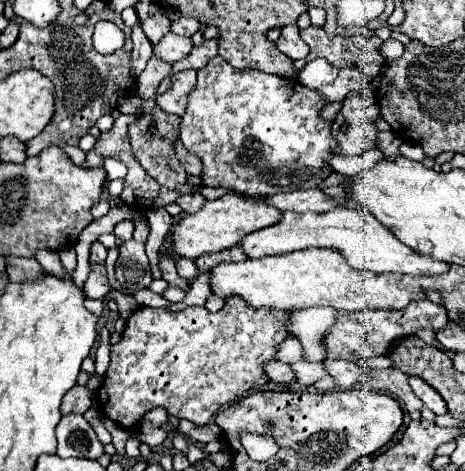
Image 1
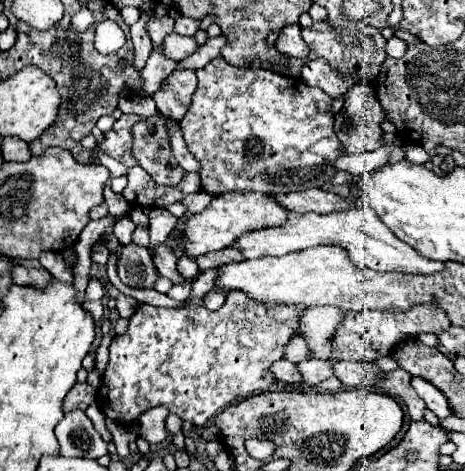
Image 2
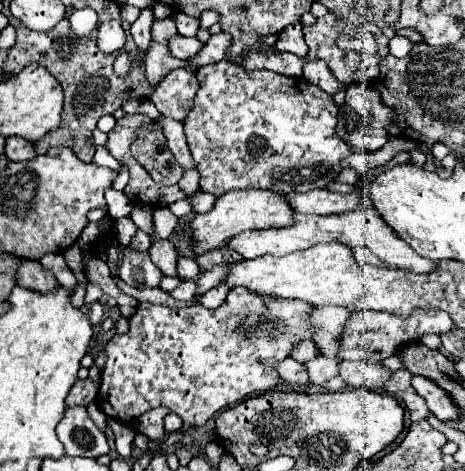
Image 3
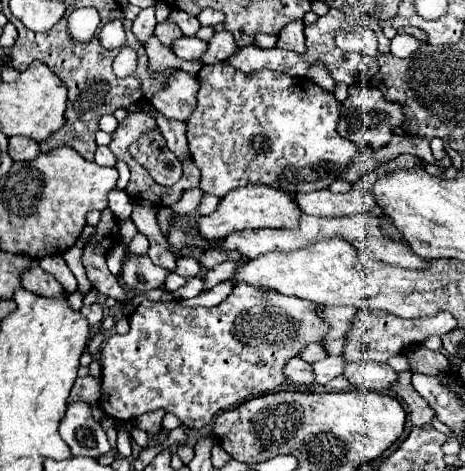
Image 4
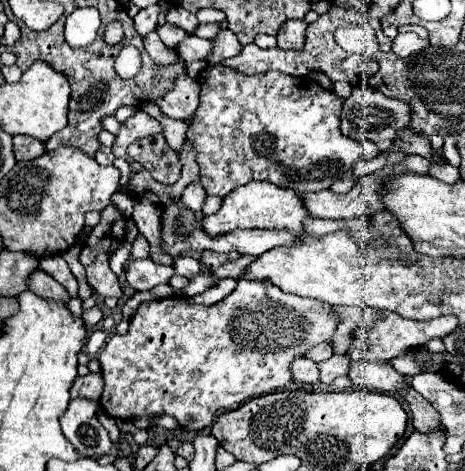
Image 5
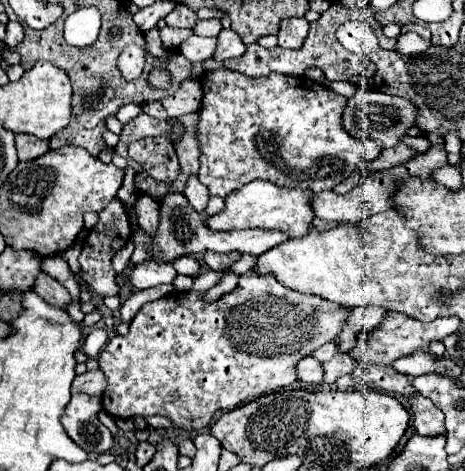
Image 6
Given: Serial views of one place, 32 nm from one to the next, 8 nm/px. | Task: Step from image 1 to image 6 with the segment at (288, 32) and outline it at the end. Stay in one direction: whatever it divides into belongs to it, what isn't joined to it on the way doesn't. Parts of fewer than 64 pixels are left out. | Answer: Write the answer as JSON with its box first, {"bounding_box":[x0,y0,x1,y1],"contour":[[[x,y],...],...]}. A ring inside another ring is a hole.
{"bounding_box":[278,18,308,48],"contour":[[[286,18],[280,24],[278,32],[278,46],[282,48],[302,48],[306,34],[308,34],[308,22],[304,18]]]}

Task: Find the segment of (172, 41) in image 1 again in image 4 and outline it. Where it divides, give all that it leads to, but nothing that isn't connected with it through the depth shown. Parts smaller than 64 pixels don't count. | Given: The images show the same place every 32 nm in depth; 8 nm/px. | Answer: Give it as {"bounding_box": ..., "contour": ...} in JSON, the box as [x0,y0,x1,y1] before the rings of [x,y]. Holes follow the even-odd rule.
{"bounding_box":[170,36,208,60],"contour":[[[184,36],[184,38],[176,40],[176,44],[172,44],[170,48],[182,60],[198,60],[204,54],[206,46],[208,44],[204,40],[200,40],[200,38],[196,38],[196,36],[192,36],[192,38]]]}

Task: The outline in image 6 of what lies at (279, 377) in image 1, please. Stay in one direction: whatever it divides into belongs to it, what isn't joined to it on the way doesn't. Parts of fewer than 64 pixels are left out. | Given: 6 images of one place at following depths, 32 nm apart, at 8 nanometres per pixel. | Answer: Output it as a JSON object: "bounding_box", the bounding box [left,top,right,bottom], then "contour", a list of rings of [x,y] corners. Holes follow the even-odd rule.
{"bounding_box":[296,356,322,384],"contour":[[[310,356],[298,360],[296,372],[298,372],[298,380],[302,380],[302,382],[322,384],[322,364]]]}

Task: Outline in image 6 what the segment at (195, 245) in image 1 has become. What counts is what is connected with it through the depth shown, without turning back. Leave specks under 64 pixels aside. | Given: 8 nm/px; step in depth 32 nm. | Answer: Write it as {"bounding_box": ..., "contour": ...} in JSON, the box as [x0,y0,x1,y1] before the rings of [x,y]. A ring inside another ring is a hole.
{"bounding_box":[206,180,314,238],"contour":[[[254,180],[252,184],[238,188],[224,200],[224,210],[216,216],[210,216],[206,220],[206,226],[210,230],[236,230],[236,228],[264,228],[264,230],[282,230],[290,234],[292,238],[302,238],[308,234],[308,224],[314,218],[312,206],[310,206],[310,190],[298,190],[298,188],[280,188],[276,184]]]}

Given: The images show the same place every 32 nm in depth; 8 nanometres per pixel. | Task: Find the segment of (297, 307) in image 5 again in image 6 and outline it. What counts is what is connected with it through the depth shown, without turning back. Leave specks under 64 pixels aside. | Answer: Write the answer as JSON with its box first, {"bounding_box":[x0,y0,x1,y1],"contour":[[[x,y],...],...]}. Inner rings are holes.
{"bounding_box":[98,272,348,432],"contour":[[[248,272],[248,274],[242,274],[240,280],[238,280],[238,286],[236,290],[232,290],[230,294],[222,296],[220,300],[216,302],[204,302],[204,300],[196,300],[196,298],[202,298],[200,292],[192,292],[192,294],[186,294],[186,292],[174,292],[166,298],[160,298],[160,300],[154,300],[154,302],[148,302],[144,304],[138,314],[134,316],[134,320],[130,322],[130,332],[126,336],[120,336],[120,338],[110,338],[104,348],[100,350],[100,356],[98,356],[98,362],[100,362],[100,370],[106,374],[106,380],[108,380],[108,386],[102,394],[102,406],[104,410],[114,416],[114,418],[134,418],[134,416],[168,416],[172,418],[174,426],[180,428],[180,430],[186,430],[186,432],[196,432],[196,430],[202,430],[206,428],[216,412],[228,412],[228,410],[234,410],[236,406],[248,402],[248,400],[256,400],[258,396],[264,396],[264,394],[270,394],[270,392],[276,392],[278,388],[286,388],[290,386],[294,380],[296,380],[296,360],[302,360],[304,356],[308,356],[312,350],[316,350],[318,346],[326,344],[326,342],[332,342],[340,330],[342,330],[342,324],[346,322],[346,316],[348,312],[342,310],[340,306],[328,302],[328,300],[322,300],[318,296],[304,296],[304,294],[298,294],[298,292],[292,292],[288,288],[284,288],[282,284],[278,284],[274,280],[274,276],[256,276],[254,272]]]}

